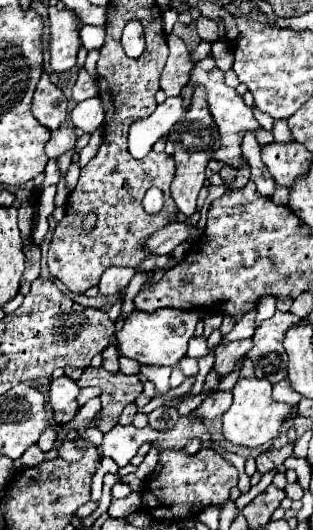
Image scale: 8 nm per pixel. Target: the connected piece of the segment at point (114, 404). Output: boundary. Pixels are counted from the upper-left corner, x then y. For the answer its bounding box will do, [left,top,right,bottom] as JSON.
[77,368,143,432]

